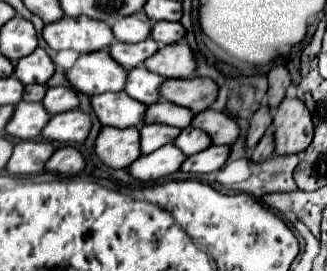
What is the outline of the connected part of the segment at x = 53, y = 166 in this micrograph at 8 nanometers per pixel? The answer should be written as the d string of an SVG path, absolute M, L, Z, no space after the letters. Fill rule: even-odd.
M72 146L58 148L46 162L46 172L54 172L54 174L70 174L72 176L72 174L78 174L82 168L84 168L84 158Z

